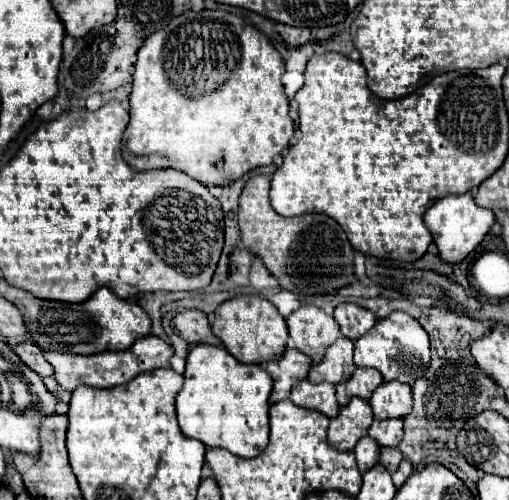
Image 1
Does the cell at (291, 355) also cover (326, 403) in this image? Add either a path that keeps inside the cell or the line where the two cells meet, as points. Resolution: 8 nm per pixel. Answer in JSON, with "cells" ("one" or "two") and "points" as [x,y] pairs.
{"cells":"two","points":[[290,398],[292,389],[300,381],[303,381],[307,378]]}

